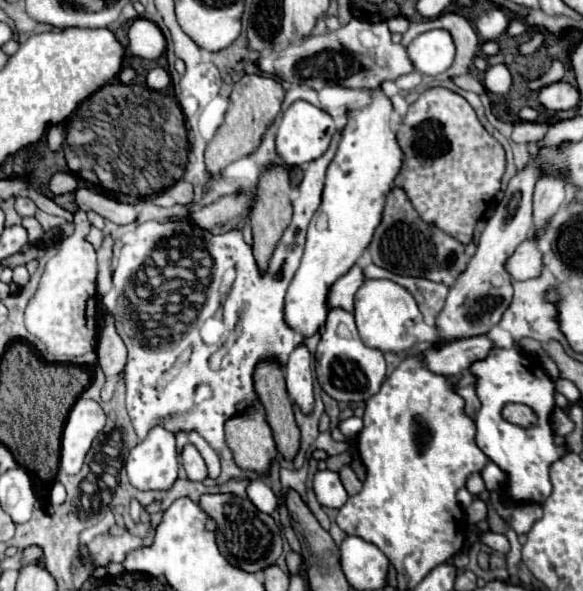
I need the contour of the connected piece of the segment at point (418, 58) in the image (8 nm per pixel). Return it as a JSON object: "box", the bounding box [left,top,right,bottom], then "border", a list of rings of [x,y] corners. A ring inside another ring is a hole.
{"box":[406,28,456,76],"border":[[[440,28],[416,36],[406,50],[410,60],[414,62],[414,68],[420,74],[436,76],[446,72],[452,66],[456,46],[450,32]]]}

